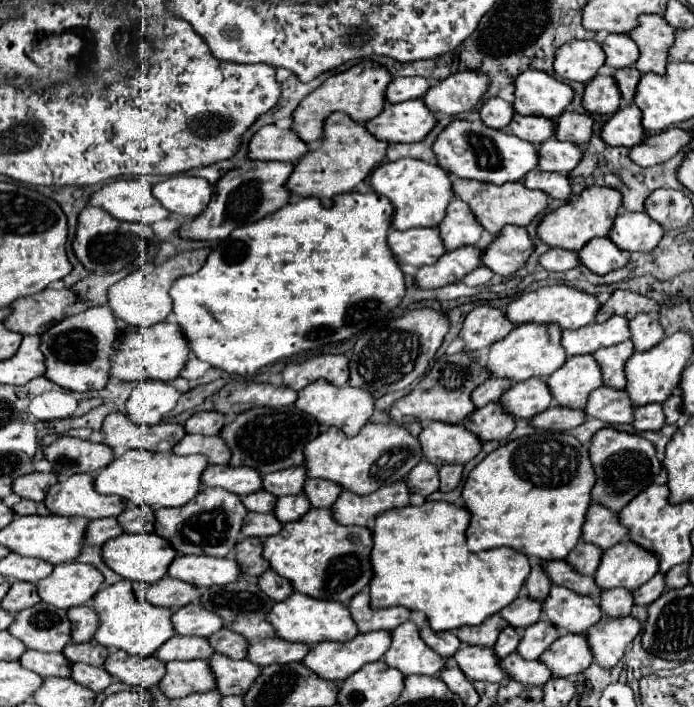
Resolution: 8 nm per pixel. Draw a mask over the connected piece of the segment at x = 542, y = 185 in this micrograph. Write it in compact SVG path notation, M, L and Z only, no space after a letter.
M535 168L533 172L529 172L529 176L525 178L525 186L529 188L537 188L547 192L551 198L559 198L559 200L569 200L571 196L571 182L567 174L561 172L543 172L539 168Z

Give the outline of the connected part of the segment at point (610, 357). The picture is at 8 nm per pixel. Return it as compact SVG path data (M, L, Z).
M625 340L617 346L609 346L609 348L599 348L593 358L597 360L597 364L601 366L603 372L603 384L609 388L625 388L625 376L623 376L623 366L625 360L633 354L633 344L631 340Z

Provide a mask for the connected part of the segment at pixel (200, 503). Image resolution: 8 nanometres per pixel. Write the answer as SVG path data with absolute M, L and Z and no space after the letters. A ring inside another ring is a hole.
M203 488L185 506L155 510L155 534L165 538L177 554L207 554L225 558L239 542L245 514L247 510L235 494L221 488Z

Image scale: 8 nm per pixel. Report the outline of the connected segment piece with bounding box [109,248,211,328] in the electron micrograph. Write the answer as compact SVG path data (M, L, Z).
M211 248L179 252L173 258L169 258L167 262L157 264L155 270L151 274L147 274L147 276L141 276L139 270L131 272L129 276L125 276L123 280L119 280L117 284L111 286L111 290L109 290L109 306L111 306L111 310L115 312L117 318L121 318L121 320L125 320L125 322L129 322L133 326L139 326L139 328L149 328L149 326L153 326L157 322L163 322L173 310L173 302L171 302L171 296L169 296L171 284L181 276L195 274L197 270L201 270L209 254L211 254Z

